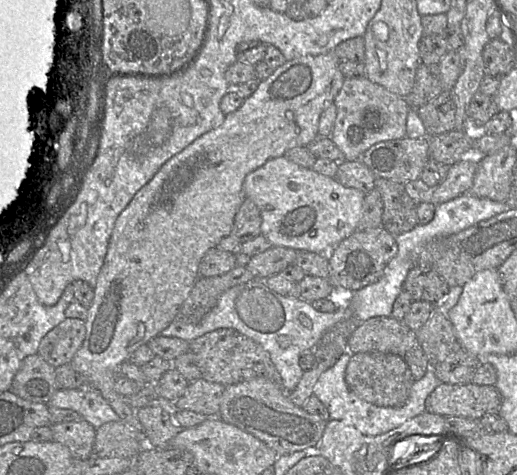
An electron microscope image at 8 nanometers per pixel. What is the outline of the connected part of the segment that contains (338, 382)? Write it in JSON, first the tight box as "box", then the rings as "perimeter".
{"box":[313,351,439,436],"perimeter":[[[349,351],[343,353],[334,365],[319,377],[313,388],[313,394],[324,404],[329,412],[330,419],[342,421],[363,435],[377,436],[399,427],[407,420],[426,411],[425,401],[439,384],[432,366],[429,367],[421,379],[413,383],[410,396],[404,405],[400,407],[380,407],[359,398],[349,389],[345,381],[345,370],[351,355]]]}

